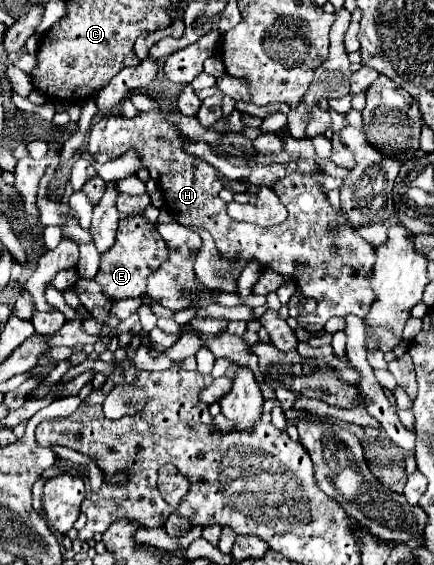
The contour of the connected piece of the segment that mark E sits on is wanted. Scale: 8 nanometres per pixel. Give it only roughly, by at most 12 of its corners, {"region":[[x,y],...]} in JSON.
{"region":[[119,221],[95,281],[111,301],[141,297],[167,261],[157,223]]}

